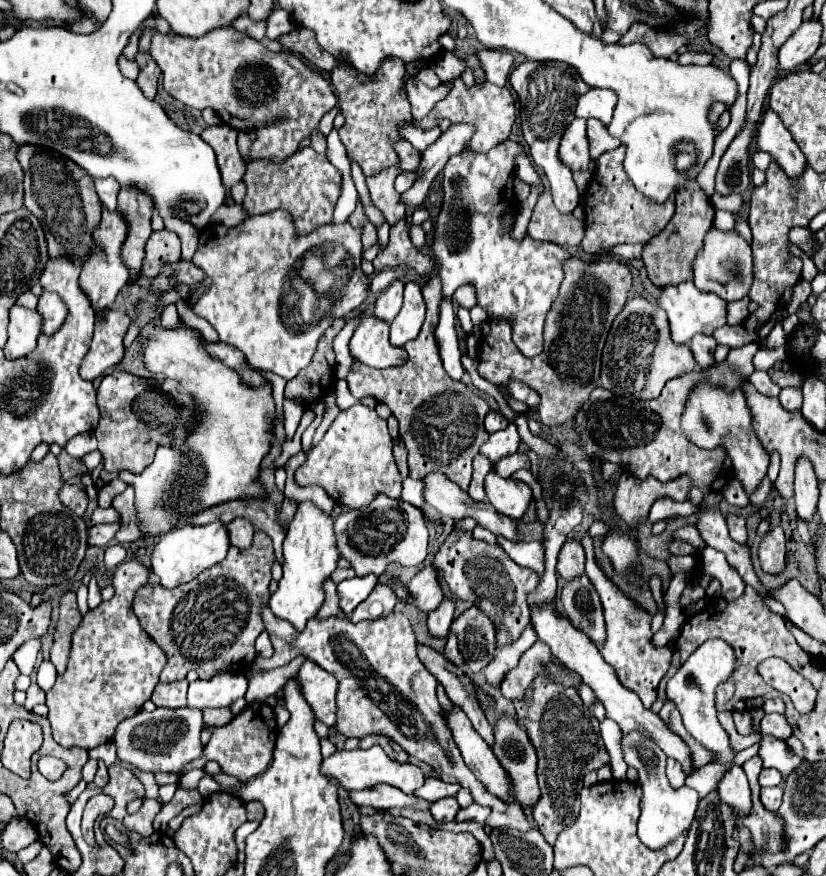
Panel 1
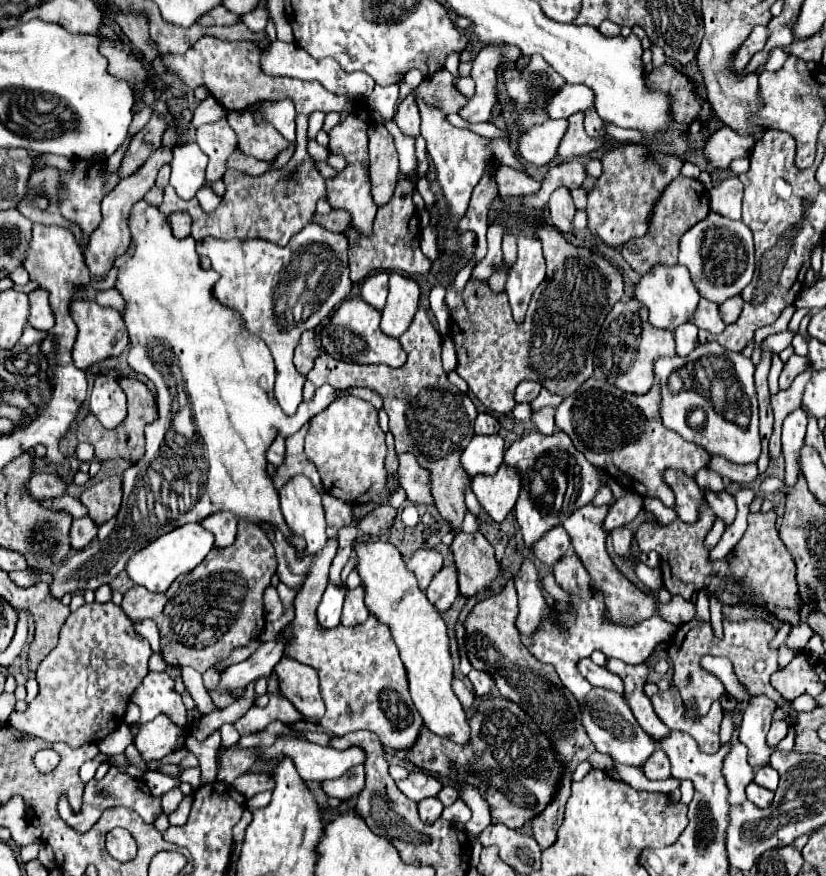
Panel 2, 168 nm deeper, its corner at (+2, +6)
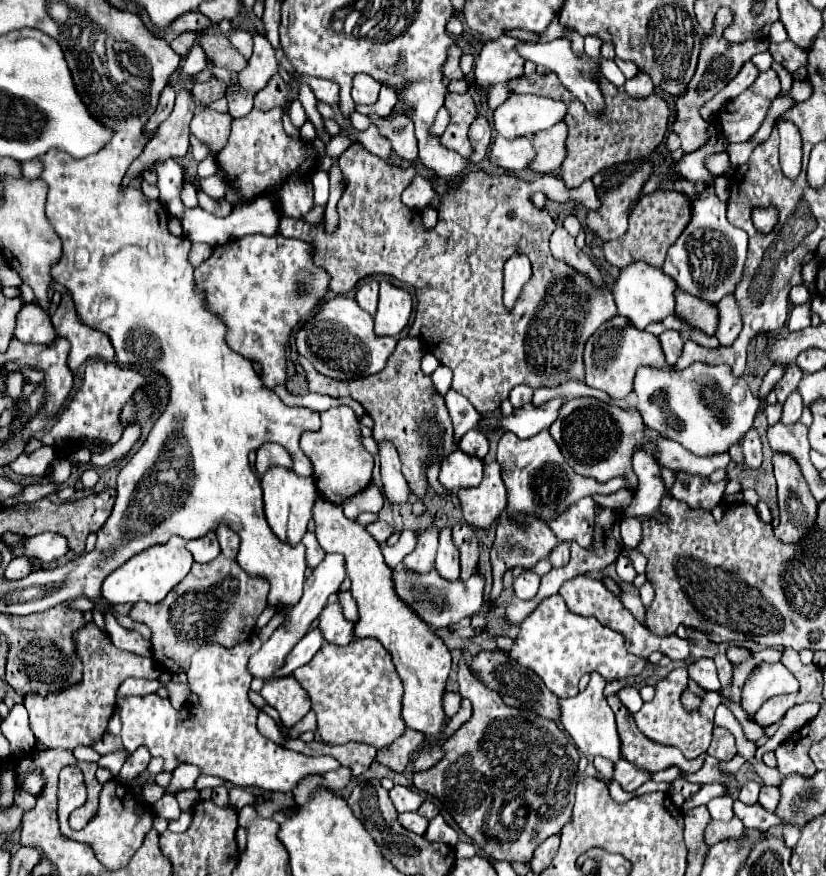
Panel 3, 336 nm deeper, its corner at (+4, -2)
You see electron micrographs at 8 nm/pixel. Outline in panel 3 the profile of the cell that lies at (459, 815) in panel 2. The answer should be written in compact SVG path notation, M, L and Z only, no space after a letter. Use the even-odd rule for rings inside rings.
M437 815L435 819L429 821L429 827L427 827L425 837L427 837L429 841L441 841L441 843L447 843L447 845L455 847L455 843L457 843L457 829L451 827L451 825L443 819L443 815Z

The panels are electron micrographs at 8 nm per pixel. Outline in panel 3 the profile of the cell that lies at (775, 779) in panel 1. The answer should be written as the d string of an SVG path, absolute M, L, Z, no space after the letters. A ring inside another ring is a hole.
M763 785L763 787L761 787L761 793L759 793L759 803L761 803L765 809L775 811L777 801L779 801L779 787Z

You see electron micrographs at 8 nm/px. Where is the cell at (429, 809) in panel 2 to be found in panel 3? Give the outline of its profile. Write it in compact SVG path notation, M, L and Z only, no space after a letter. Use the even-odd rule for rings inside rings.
M417 811L401 813L401 815L399 815L399 821L401 821L403 827L407 827L409 831L413 831L413 833L417 833L417 835L425 835L427 823L429 823L429 819L423 817L423 815L419 815Z

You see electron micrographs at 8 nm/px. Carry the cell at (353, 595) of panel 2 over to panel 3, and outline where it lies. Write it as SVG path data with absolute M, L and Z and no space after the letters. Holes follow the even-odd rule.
M339 601L327 603L327 607L319 615L319 627L323 631L325 641L337 645L347 645L353 639L353 631L355 631L355 623L345 619Z

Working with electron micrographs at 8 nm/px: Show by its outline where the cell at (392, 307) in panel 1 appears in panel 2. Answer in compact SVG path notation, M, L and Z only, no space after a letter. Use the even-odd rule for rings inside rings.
M381 271L381 273L365 277L365 281L361 285L361 299L367 301L369 305L373 305L377 311L381 311L381 307L385 307L387 279L389 279L389 275L385 271Z

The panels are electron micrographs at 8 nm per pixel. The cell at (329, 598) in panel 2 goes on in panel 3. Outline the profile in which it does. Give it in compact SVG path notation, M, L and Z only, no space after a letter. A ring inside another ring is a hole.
M315 627L313 631L309 631L297 645L295 645L295 651L291 651L291 655L287 657L283 669L275 675L275 677L283 677L283 675L291 675L293 669L309 663L313 659L313 655L321 649L321 645L325 643L323 639L323 633L319 631L319 627Z

